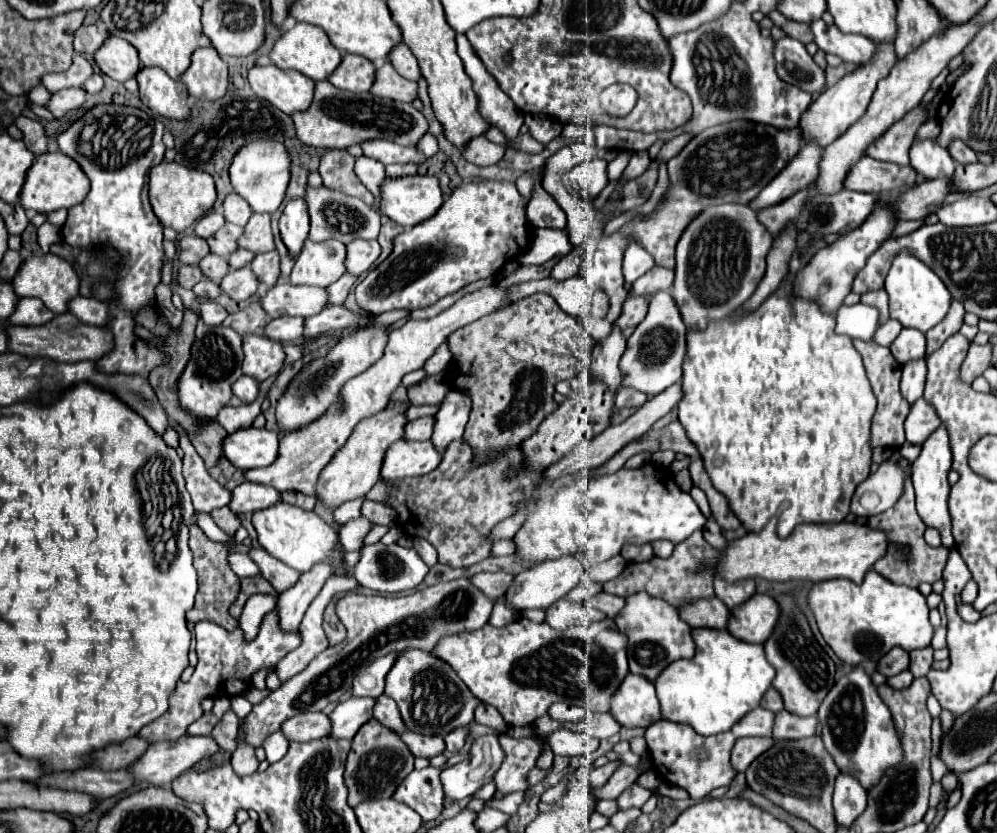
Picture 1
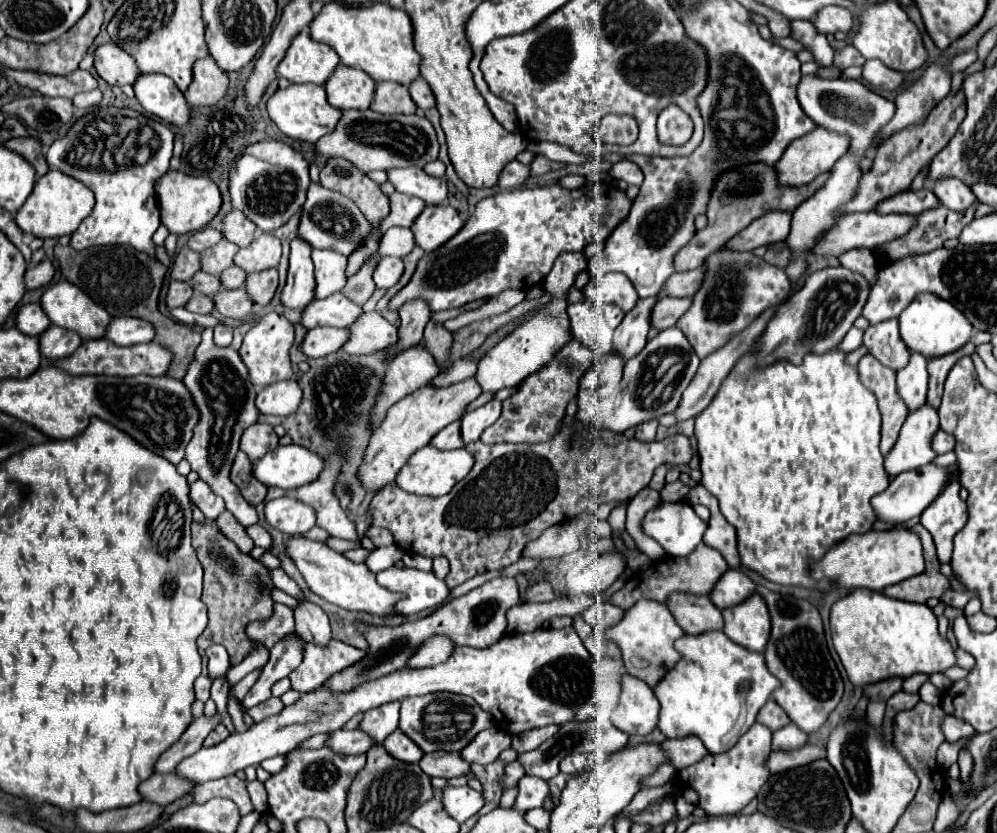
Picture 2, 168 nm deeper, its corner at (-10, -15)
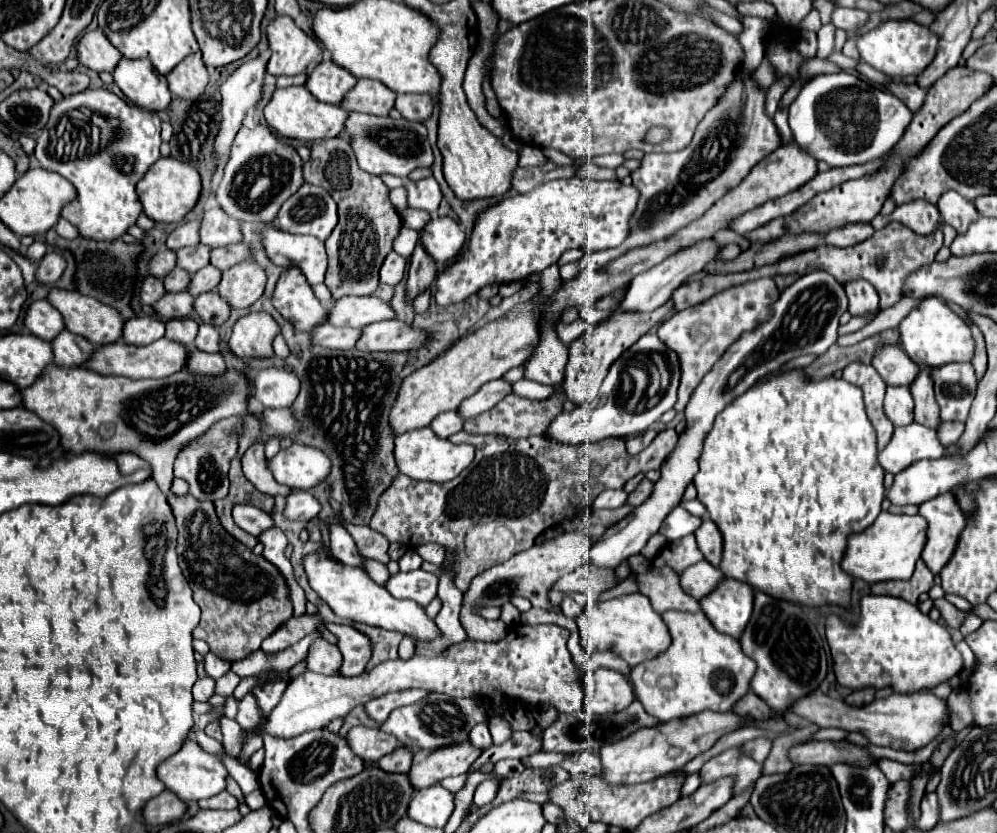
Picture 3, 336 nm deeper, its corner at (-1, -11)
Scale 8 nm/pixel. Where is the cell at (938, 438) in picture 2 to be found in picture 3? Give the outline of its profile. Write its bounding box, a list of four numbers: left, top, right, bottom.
[937,423,963,447]

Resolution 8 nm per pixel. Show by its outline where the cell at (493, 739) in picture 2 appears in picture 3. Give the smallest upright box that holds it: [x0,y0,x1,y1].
[469,723,491,749]

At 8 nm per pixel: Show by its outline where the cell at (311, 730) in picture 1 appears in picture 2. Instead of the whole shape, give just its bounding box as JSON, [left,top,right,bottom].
[326,729,374,755]

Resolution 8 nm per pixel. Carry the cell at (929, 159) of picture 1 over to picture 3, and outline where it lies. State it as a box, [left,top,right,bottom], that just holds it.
[937,191,979,235]

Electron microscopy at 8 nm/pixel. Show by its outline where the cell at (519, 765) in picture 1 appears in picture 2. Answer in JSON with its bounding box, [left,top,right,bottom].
[516,721,628,781]

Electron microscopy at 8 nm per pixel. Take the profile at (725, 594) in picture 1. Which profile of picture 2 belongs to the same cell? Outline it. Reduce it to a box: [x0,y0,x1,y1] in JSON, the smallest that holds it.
[710,569,756,611]

